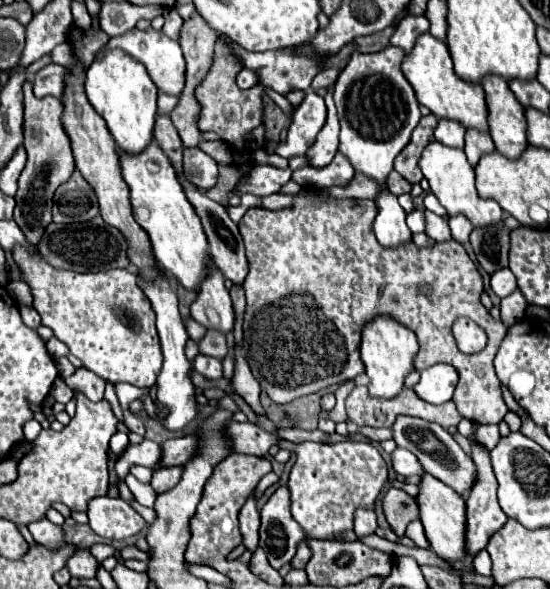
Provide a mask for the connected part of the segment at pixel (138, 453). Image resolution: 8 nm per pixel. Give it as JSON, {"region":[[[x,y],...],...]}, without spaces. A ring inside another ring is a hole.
{"region":[[[143,439],[141,443],[133,445],[129,443],[127,449],[117,457],[115,463],[115,473],[117,473],[117,483],[115,486],[109,485],[109,495],[111,497],[119,497],[119,481],[124,480],[129,473],[129,467],[133,465],[143,465],[149,469],[155,469],[161,461],[161,447],[155,441]]]}

